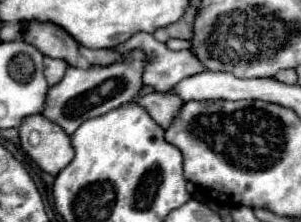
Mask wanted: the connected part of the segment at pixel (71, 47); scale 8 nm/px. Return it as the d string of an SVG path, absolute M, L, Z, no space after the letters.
M33 23L25 33L25 41L33 43L43 55L63 59L71 67L77 67L79 45L61 27L51 23Z

